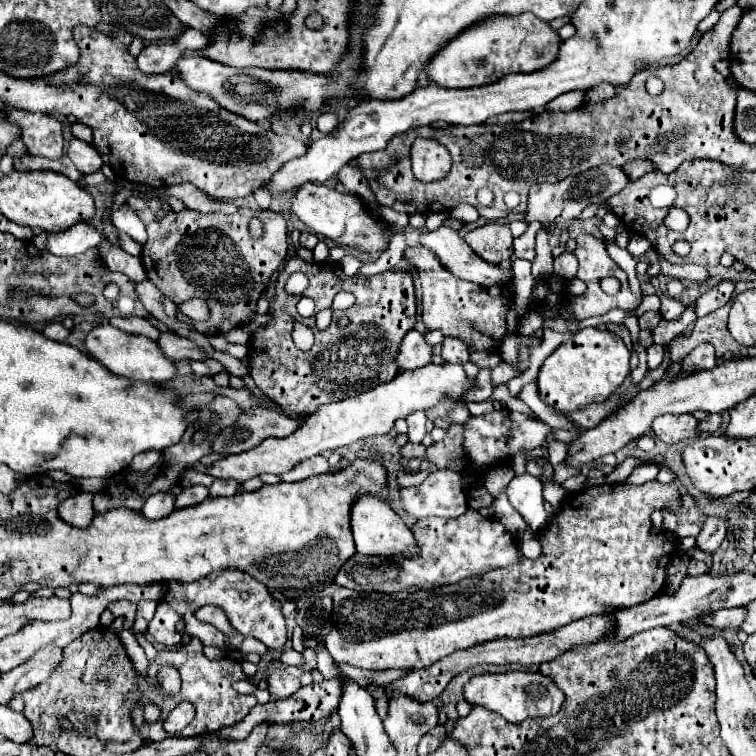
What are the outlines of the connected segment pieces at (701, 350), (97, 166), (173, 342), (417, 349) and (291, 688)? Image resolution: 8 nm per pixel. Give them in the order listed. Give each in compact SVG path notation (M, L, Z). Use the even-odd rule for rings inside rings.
M703 342L699 344L697 348L693 348L685 358L683 358L683 364L681 364L681 370L683 372L691 372L691 370L711 370L713 366L717 364L717 358L715 358L715 350L711 344Z
M73 138L69 144L69 158L73 160L73 164L83 172L83 174L91 174L101 170L103 166L103 158L101 154L93 148L93 144Z
M163 332L161 338L157 340L157 344L161 346L161 350L175 362L179 360L207 360L205 352L201 352L201 348L197 348L197 344L189 338L181 338L175 332Z
M411 330L405 334L405 338L399 346L395 364L399 366L399 370L417 370L431 362L431 350L433 348L425 342L423 334L417 330Z
M275 672L275 674L269 674L267 678L269 682L269 694L273 694L275 698L287 698L291 696L293 692L297 692L301 688L301 682L299 678L293 678L293 676L281 676L281 672Z

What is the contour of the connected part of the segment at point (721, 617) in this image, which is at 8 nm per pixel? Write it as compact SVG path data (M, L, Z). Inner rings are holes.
M745 606L741 608L727 608L721 612L715 612L715 616L703 620L705 624L711 624L717 630L725 630L725 628L737 628L741 626L741 620L745 620Z

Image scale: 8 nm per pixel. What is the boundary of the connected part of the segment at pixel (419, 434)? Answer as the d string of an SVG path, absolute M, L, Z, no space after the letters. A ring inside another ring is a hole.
M413 412L413 416L407 418L407 426L409 426L407 436L409 436L409 442L421 442L425 438L425 434L427 434L425 422L427 422L427 418L425 418L423 412Z

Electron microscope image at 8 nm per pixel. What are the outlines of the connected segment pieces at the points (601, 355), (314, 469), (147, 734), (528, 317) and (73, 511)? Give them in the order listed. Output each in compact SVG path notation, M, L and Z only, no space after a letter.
M583 328L569 342L561 344L551 356L545 358L539 376L537 388L541 400L555 408L557 412L569 414L581 410L593 402L605 402L629 376L629 350L623 340L609 330Z
M313 456L309 460L303 460L301 464L297 464L297 468L293 468L293 472L281 474L279 478L283 482L299 482L305 480L309 476L317 476L317 474L325 474L329 468L329 462L325 456Z
M163 710L161 720L159 720L159 722L155 722L155 724L147 724L147 722L145 722L145 724L141 726L141 736L143 736L143 738L151 738L151 740L155 740L155 742L175 736L175 734L169 734L167 730L163 730L163 720L167 718L167 714L169 714L169 712L171 712L171 710Z
M528 312L520 321L519 335L530 336L543 327L543 318L538 312Z
M79 492L65 502L59 504L59 516L77 528L87 528L95 516L93 510L93 494L89 492Z

